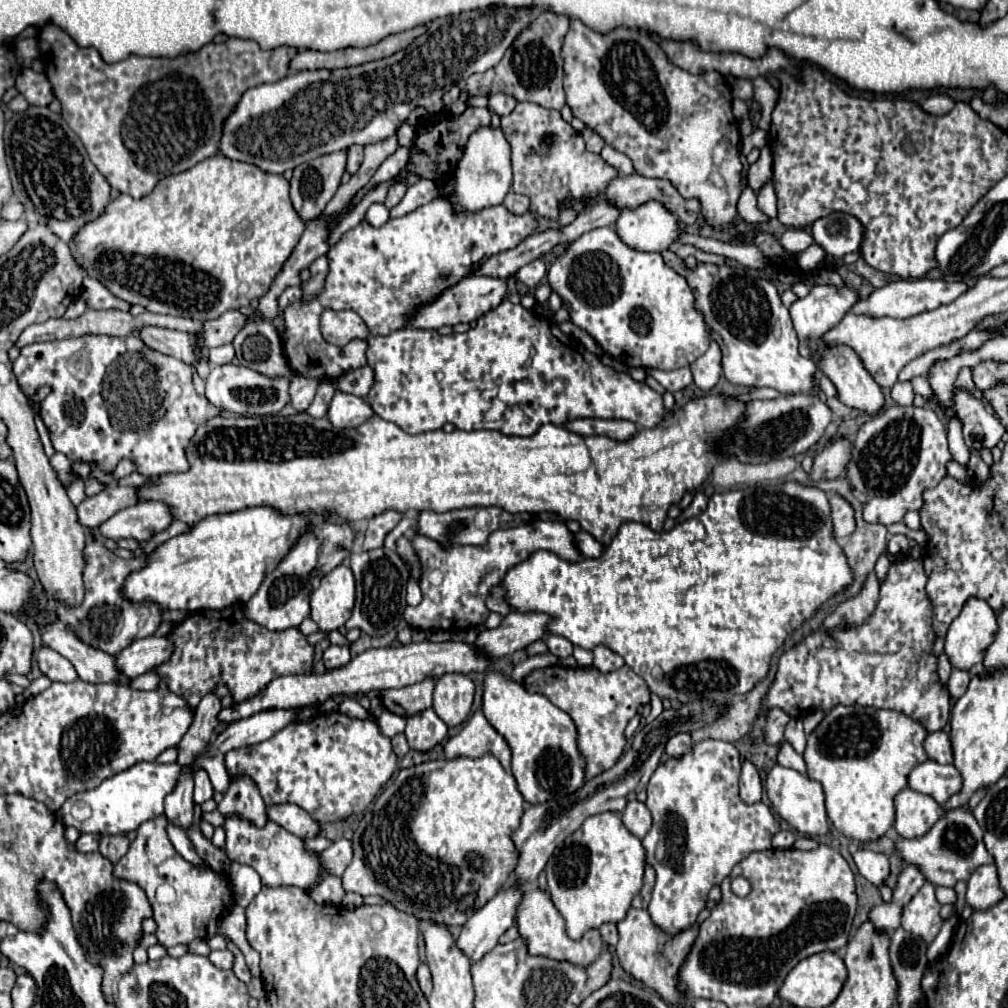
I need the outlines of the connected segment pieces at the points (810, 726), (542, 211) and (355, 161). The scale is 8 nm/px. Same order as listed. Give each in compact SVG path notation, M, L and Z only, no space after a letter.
M813 710L813 712L809 712L807 716L803 716L803 726L805 726L805 734L811 734L813 730L815 730L815 726L823 720L823 716L825 716L825 712L821 712L821 710Z
M521 102L509 116L501 118L501 130L511 146L513 192L531 200L529 210L547 220L559 218L559 208L569 208L573 200L593 200L607 184L617 178L617 168L607 164L601 154L585 150L585 142L557 110L541 108L533 102Z
M349 146L347 148L347 172L355 174L363 160L363 146Z

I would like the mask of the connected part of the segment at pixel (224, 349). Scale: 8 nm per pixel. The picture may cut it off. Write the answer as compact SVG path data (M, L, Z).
M223 344L221 348L211 348L209 350L209 362L211 364L229 364L235 356L235 350L231 344Z

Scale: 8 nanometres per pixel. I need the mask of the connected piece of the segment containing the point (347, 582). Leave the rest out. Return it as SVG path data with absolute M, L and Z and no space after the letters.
M337 566L329 572L321 586L311 594L311 620L323 630L339 630L345 626L355 604L355 580L349 566Z

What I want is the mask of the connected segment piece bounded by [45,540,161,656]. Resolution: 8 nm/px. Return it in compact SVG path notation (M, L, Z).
M95 540L95 542L87 542L85 546L85 562L87 566L83 572L83 578L85 578L83 604L75 608L67 608L57 600L45 598L45 610L49 612L49 620L55 620L55 618L63 620L85 644L99 648L111 656L121 652L121 648L129 646L135 638L153 636L153 632L161 624L161 608L151 602L131 604L121 596L121 586L127 574L143 568L147 562L147 556L143 554L139 558L123 560L115 552L107 550L99 540Z

